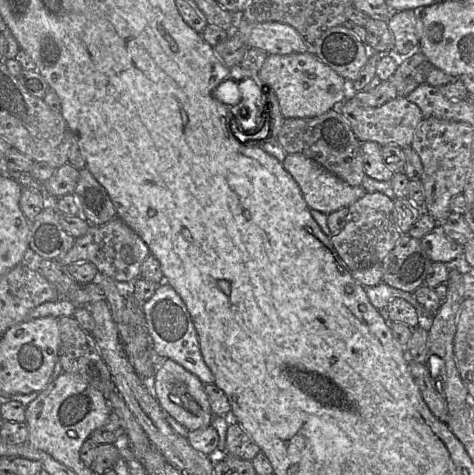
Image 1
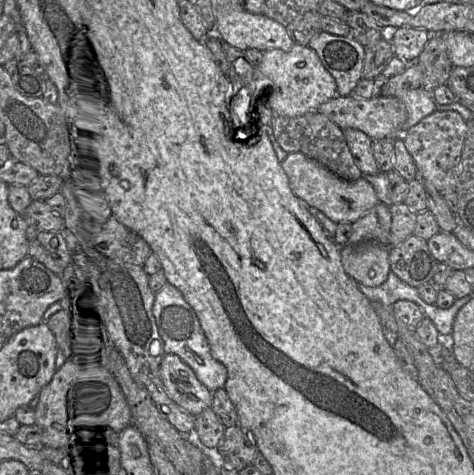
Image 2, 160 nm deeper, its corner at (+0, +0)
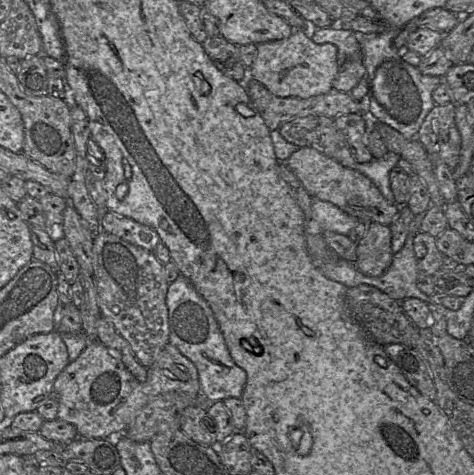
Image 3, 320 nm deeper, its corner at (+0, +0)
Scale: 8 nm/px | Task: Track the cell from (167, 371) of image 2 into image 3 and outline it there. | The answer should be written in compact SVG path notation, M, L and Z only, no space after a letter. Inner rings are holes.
M89 340L81 354L62 370L53 384L53 394L58 401L57 419L72 424L78 438L86 439L106 439L112 433L125 432L151 399L169 392L201 395L195 365L169 342L147 368L147 378L141 382L105 345L98 340Z

